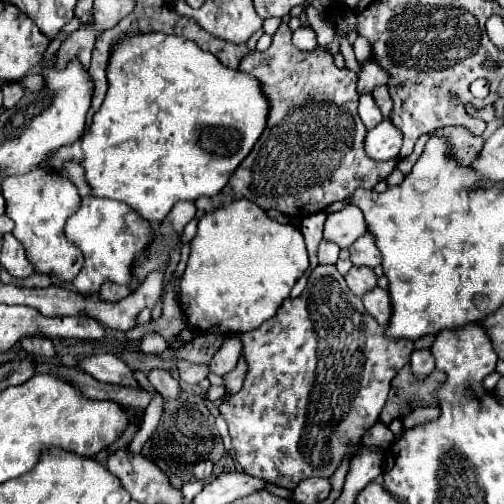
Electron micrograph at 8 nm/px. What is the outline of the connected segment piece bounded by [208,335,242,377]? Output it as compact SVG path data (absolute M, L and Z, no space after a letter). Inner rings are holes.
M228 335L228 341L224 341L222 347L212 357L210 361L210 373L214 375L220 375L224 377L226 373L230 373L236 363L238 363L238 355L242 351L242 343L240 343L240 337L238 335Z

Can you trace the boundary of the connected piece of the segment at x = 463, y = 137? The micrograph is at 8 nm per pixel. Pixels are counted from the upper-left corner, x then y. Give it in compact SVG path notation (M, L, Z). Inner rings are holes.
M446 127L438 129L436 135L448 135L450 137L450 153L460 161L460 165L470 165L478 159L484 139L470 133L466 127Z

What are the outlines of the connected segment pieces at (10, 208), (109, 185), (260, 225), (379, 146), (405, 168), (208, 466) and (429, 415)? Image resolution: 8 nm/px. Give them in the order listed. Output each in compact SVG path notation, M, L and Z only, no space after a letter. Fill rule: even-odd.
M36 167L26 175L6 177L2 195L6 199L6 215L16 223L12 235L24 243L28 259L36 265L38 273L54 275L60 281L72 281L84 267L84 255L64 233L68 217L80 209L76 185L66 175L54 173L48 167Z
M150 33L150 35L140 35L134 37L132 41L124 41L124 45L120 45L120 49L116 49L116 55L112 55L112 61L108 65L108 93L106 99L102 103L102 107L96 111L94 121L92 121L92 129L88 133L84 133L76 145L70 145L68 149L60 149L60 153L56 153L56 157L52 157L52 161L48 163L54 171L64 173L62 169L62 161L64 157L76 157L84 169L86 169L86 177L88 183L92 183L92 191L96 197L108 197L108 199L116 199L122 201L126 205L130 205L136 213L140 213L146 221L158 221L162 223L168 213L172 211L176 201L196 201L198 197L214 197L222 191L222 187L228 183L230 175L236 171L236 167L244 161L244 157L252 151L254 143L258 141L260 133L264 131L266 125L266 117L268 117L268 97L262 91L262 85L258 79L254 79L248 73L242 73L238 69L230 69L226 65L222 65L212 53L202 51L200 47L196 47L192 41L184 39L184 37L170 37L164 33Z
M240 199L232 205L206 213L198 223L198 233L190 241L190 259L182 277L180 305L188 323L206 333L246 333L274 317L280 303L290 295L296 281L310 267L304 237L292 225L270 219L256 203Z
M384 119L380 125L370 129L364 139L364 151L374 161L396 159L400 147L402 147L400 131L388 119Z
M424 135L424 137L420 137L420 141L416 143L416 149L414 149L414 153L408 157L408 159L400 159L400 163L398 163L398 167L400 167L400 171L406 175L410 169L412 169L412 165L416 163L416 159L420 157L420 153L422 153L422 149L424 149L424 143L428 141L428 135Z
M202 461L202 463L194 465L194 479L198 479L198 481L208 479L212 475L212 469L214 469L212 461Z
M436 407L417 408L412 410L403 418L403 429L407 430L426 420L435 419L439 415Z

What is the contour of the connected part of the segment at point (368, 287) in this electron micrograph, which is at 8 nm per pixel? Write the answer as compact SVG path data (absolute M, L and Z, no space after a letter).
M352 267L352 269L348 271L348 275L346 275L348 287L350 287L352 293L358 295L358 297L364 297L368 291L372 291L374 287L378 287L376 281L378 281L378 279L376 279L374 271L368 269L368 267Z

